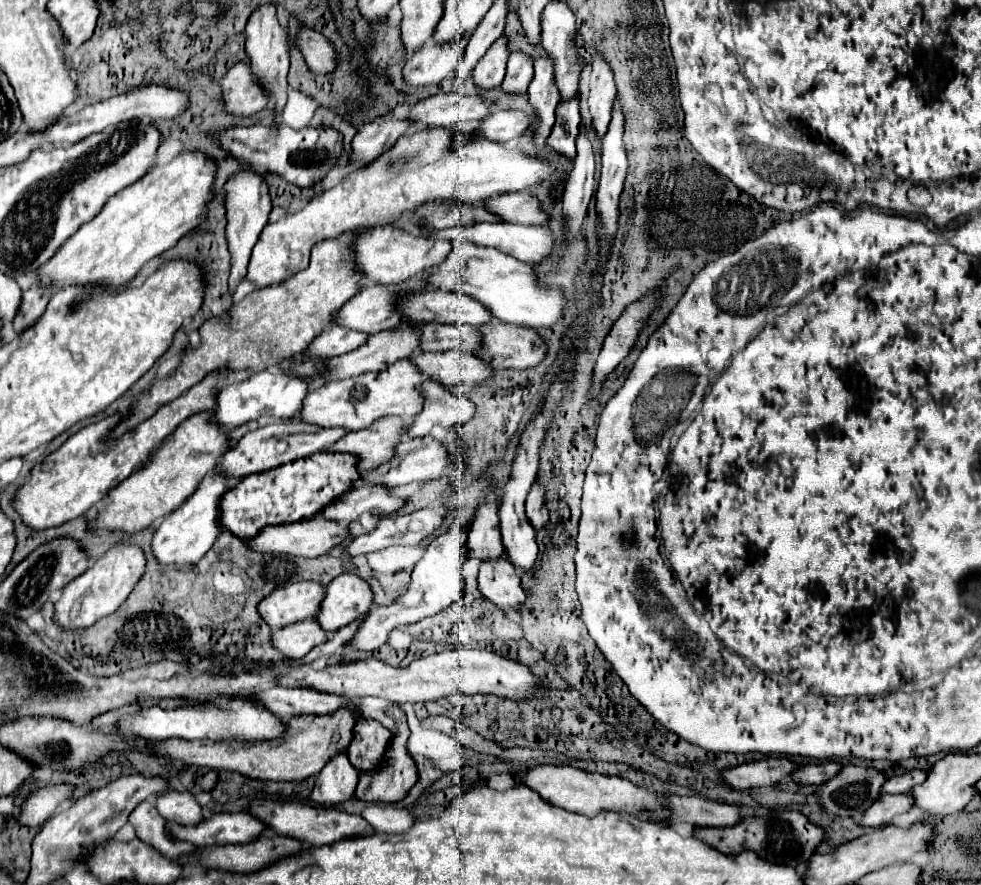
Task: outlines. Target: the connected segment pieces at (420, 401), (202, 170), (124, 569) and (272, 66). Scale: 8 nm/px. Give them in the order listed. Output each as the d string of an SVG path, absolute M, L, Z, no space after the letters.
M404 357L392 363L388 369L378 373L362 373L350 379L328 381L326 385L312 389L306 399L302 413L298 415L306 423L314 423L320 427L346 427L350 431L358 431L362 427L370 427L382 417L396 415L412 419L424 407L424 393L422 383L428 377L414 365L412 357Z
M186 151L166 165L152 167L142 179L112 195L102 211L80 227L58 255L44 263L38 277L48 277L52 285L102 283L116 289L128 283L152 259L172 249L186 233L202 223L208 203L214 199L214 179L218 165L202 151Z
M128 543L112 545L100 559L94 561L94 565L88 571L84 571L84 575L76 577L64 587L62 597L56 601L56 615L54 615L56 623L68 629L84 629L96 623L98 619L110 615L124 603L134 585L142 579L144 569L146 569L146 555L140 545Z
M276 3L260 5L246 23L246 51L252 65L254 75L266 87L270 97L276 99L276 121L280 123L280 113L286 103L286 73L288 73L288 31L286 25L280 21L280 11Z

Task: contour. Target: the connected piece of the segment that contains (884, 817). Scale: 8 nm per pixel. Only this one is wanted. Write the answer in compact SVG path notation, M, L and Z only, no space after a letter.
M882 793L872 807L864 813L864 819L860 821L866 827L882 827L888 825L896 815L906 813L914 807L914 797L912 795L890 795Z

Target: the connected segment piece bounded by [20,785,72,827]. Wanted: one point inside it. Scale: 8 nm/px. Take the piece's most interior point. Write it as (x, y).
(42, 803)

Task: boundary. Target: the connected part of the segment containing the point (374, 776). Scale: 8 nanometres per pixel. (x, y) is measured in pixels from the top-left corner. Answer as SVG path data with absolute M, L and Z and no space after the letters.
M388 705L386 707L386 715L396 721L398 733L394 735L392 745L388 749L388 763L384 763L378 773L362 773L360 775L360 783L358 783L356 793L354 793L354 797L358 801L368 801L368 803L398 803L398 801L402 801L408 795L408 791L418 781L416 763L414 763L414 759L408 753L408 735L410 735L410 731L408 731L408 725L406 725L406 715L396 705Z

